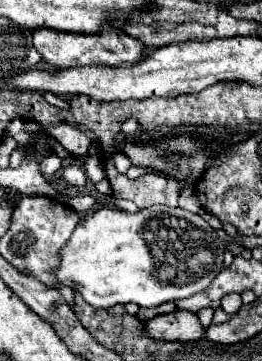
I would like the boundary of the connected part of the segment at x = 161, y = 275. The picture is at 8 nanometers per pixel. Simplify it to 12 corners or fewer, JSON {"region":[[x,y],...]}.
{"region":[[154,205],[82,215],[56,269],[98,309],[208,289],[224,243]]}

